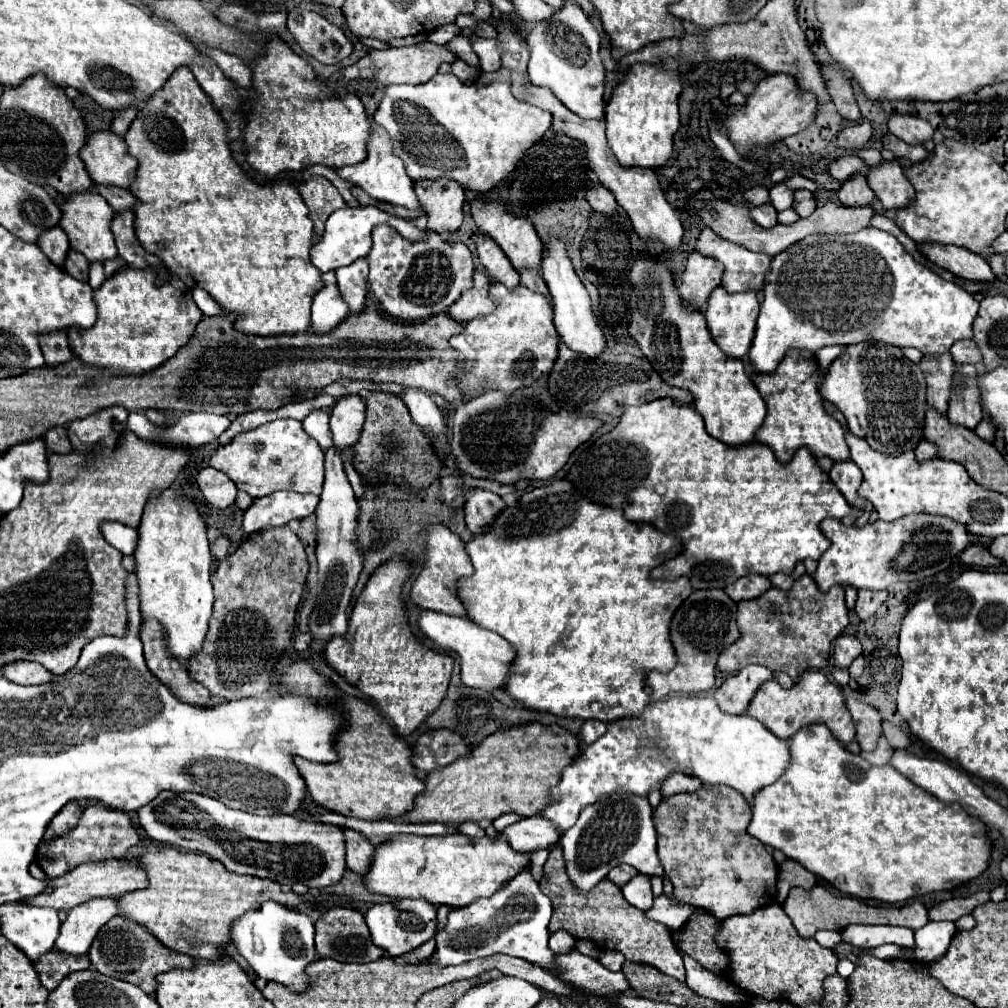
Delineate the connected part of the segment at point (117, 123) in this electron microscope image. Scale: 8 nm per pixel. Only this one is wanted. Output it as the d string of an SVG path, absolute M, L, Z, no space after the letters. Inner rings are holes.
M127 107L127 111L119 111L113 125L111 125L111 131L123 137L127 133L131 121L135 119L135 115L137 115L137 107Z

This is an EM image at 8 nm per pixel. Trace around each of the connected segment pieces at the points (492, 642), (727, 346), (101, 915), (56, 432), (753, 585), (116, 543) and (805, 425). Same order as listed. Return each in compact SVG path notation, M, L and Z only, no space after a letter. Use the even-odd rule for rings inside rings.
M423 611L419 619L421 631L439 647L447 647L459 653L461 657L461 679L467 683L467 687L477 687L485 691L495 691L503 689L507 675L511 671L511 663L515 661L515 647L511 647L501 635L479 627L471 619L465 617L453 617L445 613L435 613L435 611Z
M721 285L711 291L711 297L709 297L707 309L705 309L707 327L711 331L711 337L721 347L721 351L725 351L729 357L735 357L735 359L743 359L747 355L749 345L753 341L753 331L755 331L757 315L759 315L757 291L727 293Z
M117 897L91 899L73 907L61 925L55 947L71 955L87 953L97 931L115 915L119 915Z
M65 427L49 429L47 435L45 435L45 443L47 443L47 449L53 451L53 453L71 453L73 451Z
M749 575L749 577L737 579L735 583L731 583L731 587L725 587L727 595L737 603L745 599L755 599L763 595L767 589L771 589L771 581L763 575Z
M105 521L103 523L103 537L109 545L119 549L123 555L133 555L137 541L139 541L137 529L127 527L123 523L117 523L117 521Z
M787 351L783 363L775 369L775 375L759 375L759 379L751 381L767 405L765 421L755 433L755 439L769 445L779 461L787 463L799 447L809 447L813 455L829 455L833 461L849 459L845 429L823 409L823 399L817 391L819 363L815 353Z

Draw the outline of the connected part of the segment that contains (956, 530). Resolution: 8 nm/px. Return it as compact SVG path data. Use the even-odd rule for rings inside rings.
M905 515L891 523L877 519L863 527L827 517L821 523L821 531L831 539L831 547L819 559L819 567L813 573L821 591L833 585L879 591L897 581L925 579L945 571L971 545L967 529L943 515Z

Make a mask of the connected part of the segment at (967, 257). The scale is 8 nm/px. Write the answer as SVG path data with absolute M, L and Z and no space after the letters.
M917 243L917 251L925 255L937 267L943 267L963 279L995 283L997 275L991 271L989 263L963 247L941 245L941 243Z

